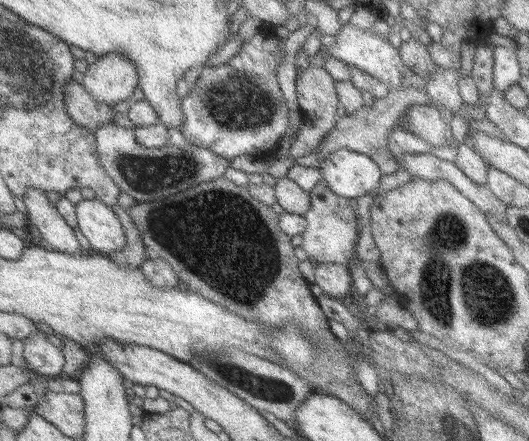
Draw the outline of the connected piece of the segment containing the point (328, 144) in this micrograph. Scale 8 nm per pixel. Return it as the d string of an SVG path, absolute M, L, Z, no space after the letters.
M400 87L388 90L388 94L382 98L373 98L372 105L362 105L352 114L337 118L336 124L325 134L314 149L317 151L318 167L322 165L324 157L332 151L340 148L356 151L371 158L378 166L381 174L392 174L398 169L398 164L387 149L387 136L389 131L397 125L398 118L404 114L404 110L412 105L430 105L430 99L426 97L424 88Z

